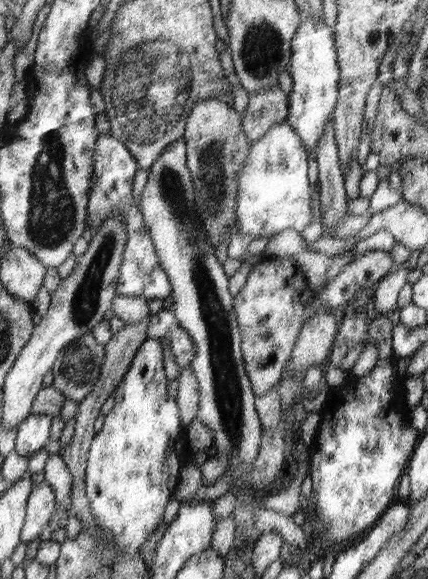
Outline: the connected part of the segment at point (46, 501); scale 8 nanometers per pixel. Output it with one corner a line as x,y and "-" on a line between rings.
43,480
33,486
26,504
26,519
20,534
22,542
29,544
39,537
45,525
51,521
55,508
55,491
49,482

